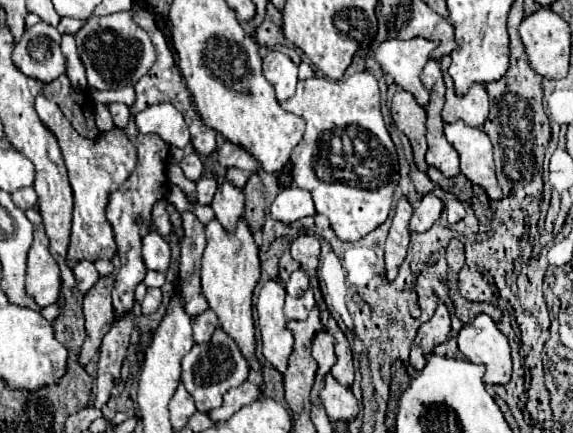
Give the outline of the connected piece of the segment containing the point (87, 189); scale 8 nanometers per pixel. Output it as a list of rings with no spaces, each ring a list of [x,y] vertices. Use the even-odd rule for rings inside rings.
[[[37,95],[35,109],[41,117],[41,121],[53,131],[53,135],[59,141],[67,171],[69,171],[69,183],[75,197],[75,209],[73,209],[73,223],[71,223],[71,241],[67,251],[67,265],[73,269],[79,261],[97,261],[97,259],[111,259],[117,251],[111,223],[105,217],[105,203],[107,195],[117,189],[129,173],[135,169],[137,153],[133,143],[129,143],[129,137],[121,127],[113,127],[111,131],[103,131],[97,139],[85,139],[79,135],[73,125],[65,119],[57,103],[45,99],[45,95]]]

